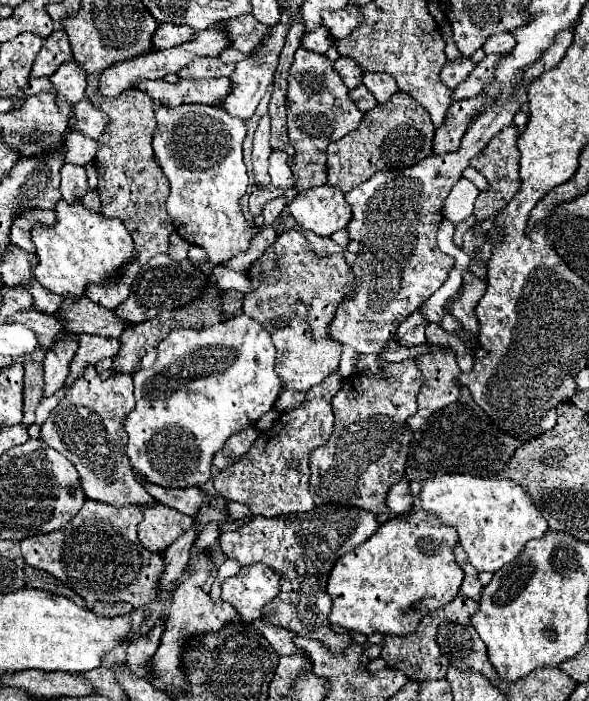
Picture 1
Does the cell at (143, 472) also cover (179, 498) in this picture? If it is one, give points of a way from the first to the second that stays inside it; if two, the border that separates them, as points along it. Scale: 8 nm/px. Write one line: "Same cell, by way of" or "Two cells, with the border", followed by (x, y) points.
Two cells, with the border (141, 482), (150, 482), (154, 485), (161, 485), (162, 487), (167, 487), (170, 489), (185, 489), (186, 487), (193, 486), (201, 487)

